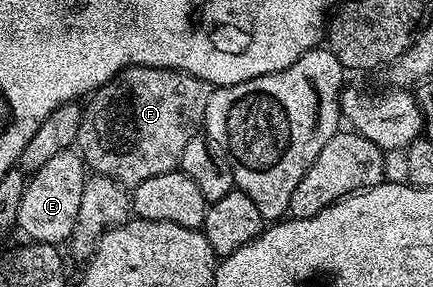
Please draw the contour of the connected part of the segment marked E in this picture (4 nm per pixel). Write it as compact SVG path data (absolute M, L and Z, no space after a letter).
M69 148L58 152L58 156L50 156L50 160L42 164L42 168L31 171L30 177L24 183L16 226L24 229L31 241L67 243L74 232L74 220L78 220L85 177L86 163L75 149Z

